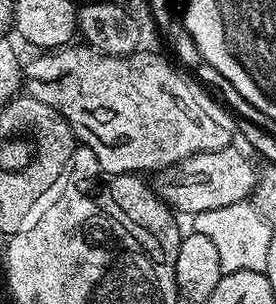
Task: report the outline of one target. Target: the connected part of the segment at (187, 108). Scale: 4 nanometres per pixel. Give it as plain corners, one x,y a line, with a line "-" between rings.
69,44
61,46
59,50
37,53
37,58
29,62
27,59
23,63
22,86
27,97
42,100
42,104
50,104
62,115
66,124
70,124
72,137
79,145
94,152
105,174
111,176
144,172
140,170
159,172
195,154
218,152
233,145
227,124
218,115
212,114
213,99
171,61
168,63
156,54
143,52
127,56
101,54
87,45
76,45

